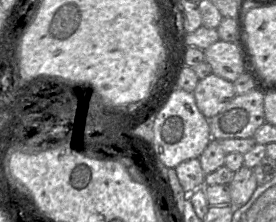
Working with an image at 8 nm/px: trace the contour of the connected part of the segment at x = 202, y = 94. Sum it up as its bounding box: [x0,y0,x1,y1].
[193,73,236,119]

